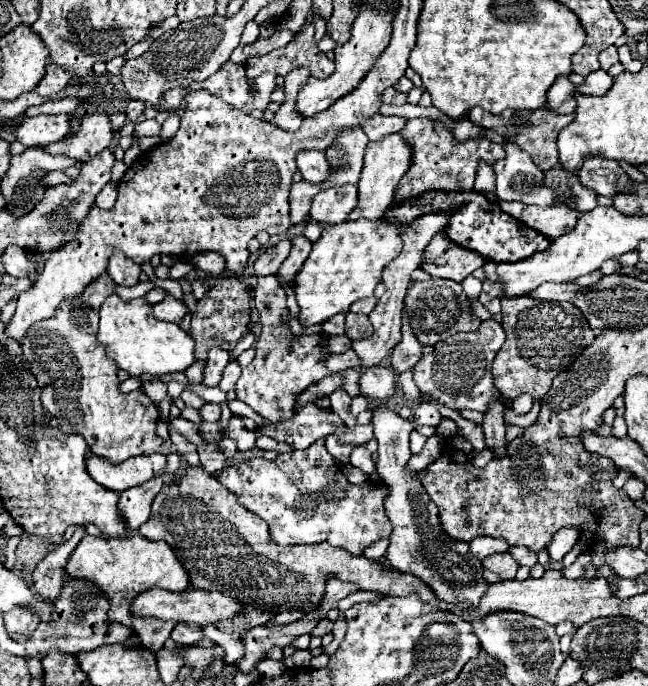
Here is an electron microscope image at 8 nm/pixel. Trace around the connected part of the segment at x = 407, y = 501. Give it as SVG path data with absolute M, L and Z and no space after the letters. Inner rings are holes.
M374 405L370 423L374 427L374 437L378 441L380 455L376 461L376 469L384 485L388 487L388 497L384 503L386 515L392 523L390 547L386 551L388 563L396 571L406 571L422 579L444 603L478 605L480 597L486 593L486 587L490 585L482 577L482 563L468 555L466 543L454 541L442 531L438 521L438 507L428 499L420 481L414 477L416 473L404 473L404 465L412 455L408 449L410 433L414 431L412 423L408 419L402 419L388 405Z

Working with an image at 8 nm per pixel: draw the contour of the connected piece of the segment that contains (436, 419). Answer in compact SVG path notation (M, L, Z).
M420 403L412 415L412 421L416 425L430 425L430 427L436 427L440 423L440 419L442 419L442 415L430 403Z

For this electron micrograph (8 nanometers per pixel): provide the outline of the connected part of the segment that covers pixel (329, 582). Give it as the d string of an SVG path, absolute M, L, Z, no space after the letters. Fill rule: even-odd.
M336 577L326 579L326 593L324 593L324 599L322 599L318 611L322 611L322 617L326 617L330 609L336 609L338 607L338 601L340 599L344 599L350 593L356 593L356 591L358 591L358 587L348 587L348 583L338 581Z

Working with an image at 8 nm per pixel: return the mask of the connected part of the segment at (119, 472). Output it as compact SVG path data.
M88 453L86 469L96 483L110 491L126 491L134 485L140 485L154 475L158 475L166 467L166 455L136 455L126 459L126 463L112 465L92 453Z

